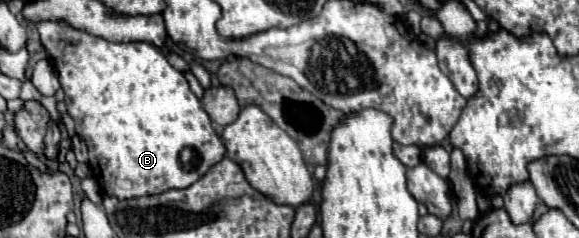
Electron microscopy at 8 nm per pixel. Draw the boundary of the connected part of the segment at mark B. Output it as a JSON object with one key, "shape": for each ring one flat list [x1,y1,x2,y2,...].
{"shape":[[42,21,36,25,38,27,38,33,40,33,40,41,48,53,48,59,54,63,54,67,58,69,58,75,60,75,60,85,66,93,64,97,64,103,68,107,68,115,72,117,74,121,74,129,76,133,86,141,88,145,88,155,90,155,90,173,94,175,94,179,100,183,102,191,106,195,114,195,118,199,132,199,132,197,144,197,144,195,158,195,158,193,164,193,168,189,184,189,188,187,190,183,198,181,212,165,216,165,224,155,226,155,226,147,224,143,220,141,220,137,214,133,214,127,212,127,212,121,210,117,206,115,206,111,202,109,202,103,196,99,196,95,190,91,188,87,188,81,184,77,184,73,176,71,166,55,156,49,154,45,150,43,112,43,112,41,106,41,102,37,94,37,90,33,84,33,84,31,78,31,66,23,50,23,50,21]]}

